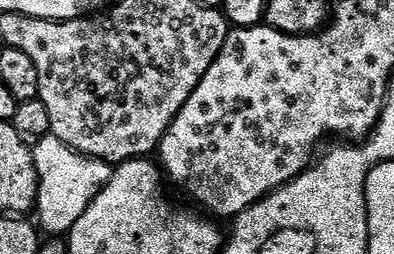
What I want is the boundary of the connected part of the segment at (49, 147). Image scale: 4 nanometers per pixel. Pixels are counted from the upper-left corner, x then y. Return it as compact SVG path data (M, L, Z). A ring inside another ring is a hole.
M55 139L41 141L32 158L40 175L40 188L36 196L39 228L48 235L67 235L72 232L74 223L82 219L86 207L90 207L92 200L104 190L112 177L113 166L97 157L83 157L81 153L66 147L66 143Z

